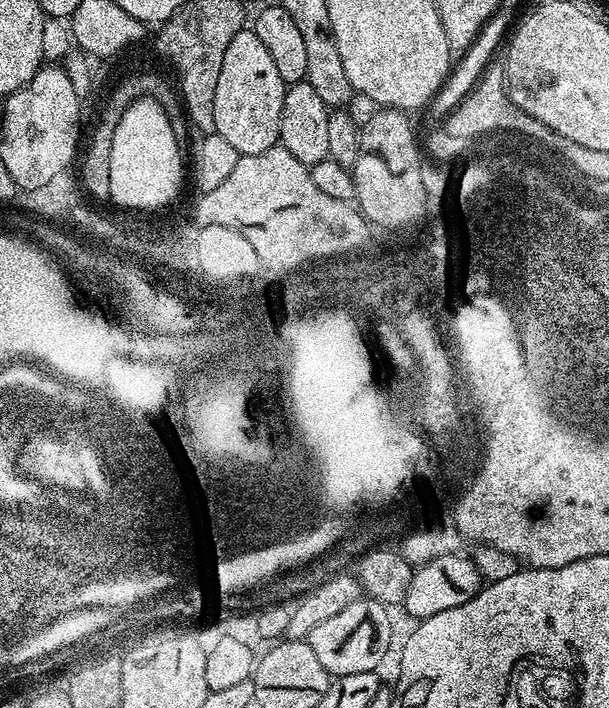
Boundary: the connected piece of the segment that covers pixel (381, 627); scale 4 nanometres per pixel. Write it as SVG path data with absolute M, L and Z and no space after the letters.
M361 598L310 630L306 638L310 650L314 650L318 662L326 666L329 677L375 672L381 667L379 664L387 658L388 647L392 644L392 620L388 613L389 609L379 601Z

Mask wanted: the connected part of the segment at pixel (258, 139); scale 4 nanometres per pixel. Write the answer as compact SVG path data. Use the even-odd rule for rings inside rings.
M246 26L241 32L234 34L234 38L230 38L230 46L226 46L226 54L222 54L222 71L218 74L218 86L214 90L214 126L216 127L216 133L222 138L226 138L226 142L230 142L230 146L234 146L234 150L238 150L241 156L262 154L262 150L270 150L277 147L280 138L280 119L282 118L282 102L284 101L285 87L282 74L278 74L278 69L275 68L274 62L270 59L266 46L262 46L262 42L255 30Z

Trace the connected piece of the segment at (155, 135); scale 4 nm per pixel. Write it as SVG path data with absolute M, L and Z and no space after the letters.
M141 98L133 102L127 110L122 114L121 121L118 122L117 129L114 132L114 142L110 146L110 200L116 203L121 209L148 210L146 208L160 208L163 204L168 204L180 192L180 183L184 180L184 164L186 168L186 160L180 157L182 144L176 140L174 130L171 129L170 119L166 116L166 110L156 100L149 98Z

